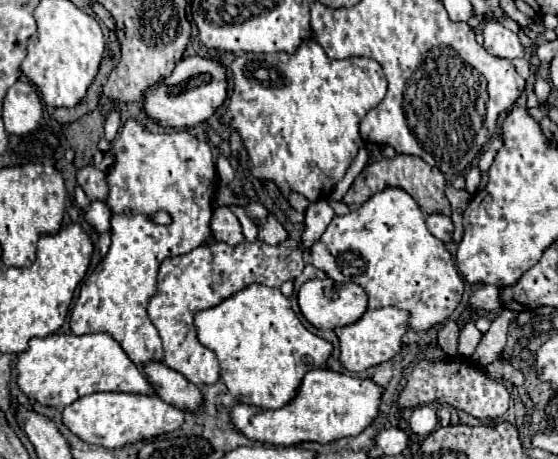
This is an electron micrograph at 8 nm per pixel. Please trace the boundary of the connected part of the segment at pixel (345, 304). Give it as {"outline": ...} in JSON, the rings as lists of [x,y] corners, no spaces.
{"outline":[[[324,277],[324,279],[308,279],[302,285],[298,289],[298,303],[306,321],[312,323],[316,329],[334,329],[334,327],[344,327],[358,321],[366,311],[368,297],[360,285],[338,283],[334,279]]]}

